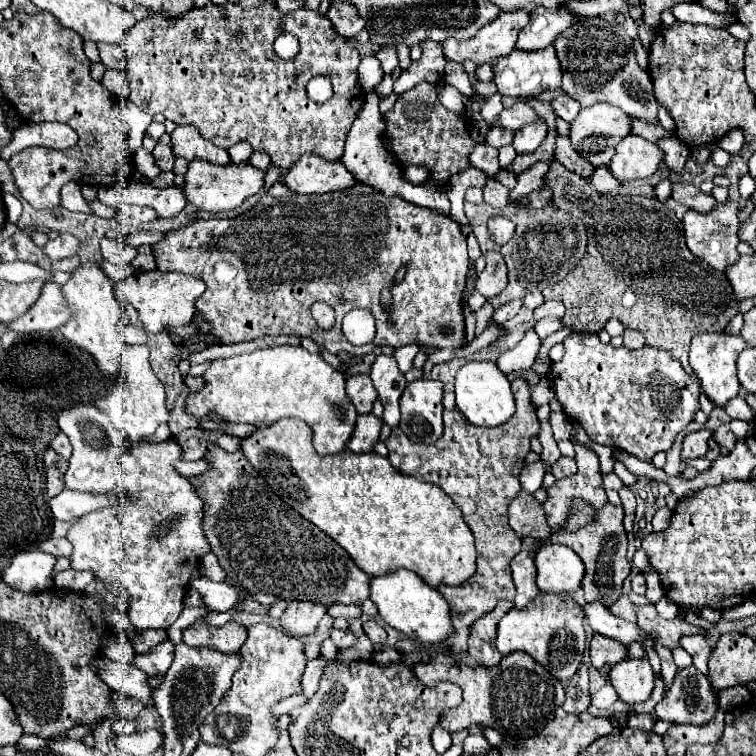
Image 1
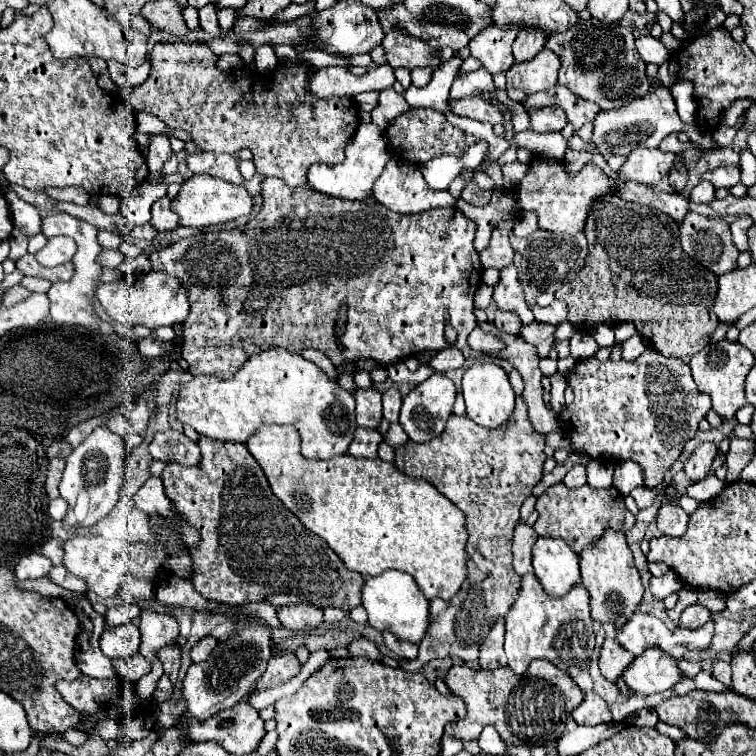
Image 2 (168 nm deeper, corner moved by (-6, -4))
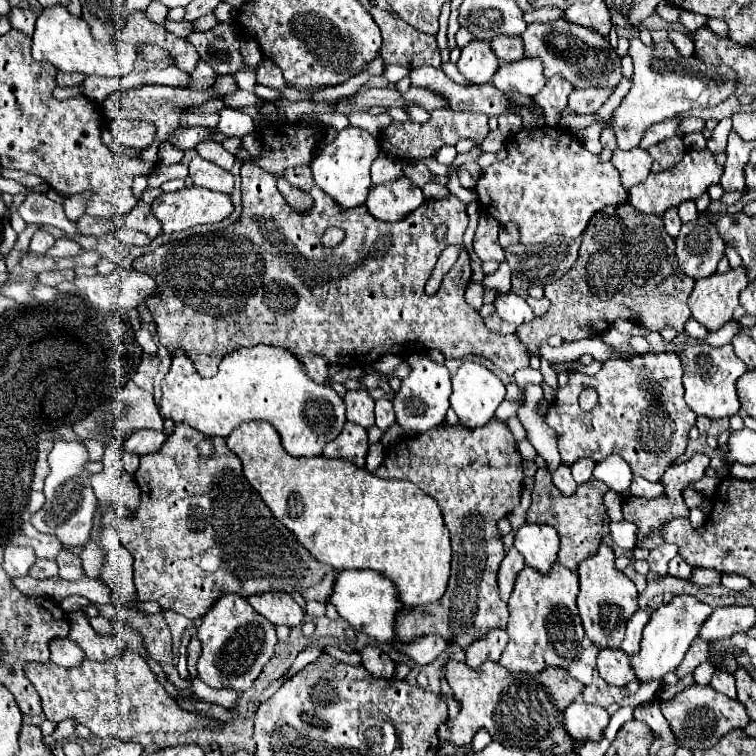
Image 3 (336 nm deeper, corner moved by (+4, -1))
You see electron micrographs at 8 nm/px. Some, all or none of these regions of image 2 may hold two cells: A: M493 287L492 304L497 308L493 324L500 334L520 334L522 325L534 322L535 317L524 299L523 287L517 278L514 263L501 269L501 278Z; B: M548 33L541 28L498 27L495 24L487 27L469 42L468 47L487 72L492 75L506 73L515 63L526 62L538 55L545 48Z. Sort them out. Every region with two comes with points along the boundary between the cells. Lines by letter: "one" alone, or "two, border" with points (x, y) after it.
A: two, border (497, 309), (515, 313), (522, 324)
B: two, border (520, 29), (511, 43), (511, 52), (515, 62)

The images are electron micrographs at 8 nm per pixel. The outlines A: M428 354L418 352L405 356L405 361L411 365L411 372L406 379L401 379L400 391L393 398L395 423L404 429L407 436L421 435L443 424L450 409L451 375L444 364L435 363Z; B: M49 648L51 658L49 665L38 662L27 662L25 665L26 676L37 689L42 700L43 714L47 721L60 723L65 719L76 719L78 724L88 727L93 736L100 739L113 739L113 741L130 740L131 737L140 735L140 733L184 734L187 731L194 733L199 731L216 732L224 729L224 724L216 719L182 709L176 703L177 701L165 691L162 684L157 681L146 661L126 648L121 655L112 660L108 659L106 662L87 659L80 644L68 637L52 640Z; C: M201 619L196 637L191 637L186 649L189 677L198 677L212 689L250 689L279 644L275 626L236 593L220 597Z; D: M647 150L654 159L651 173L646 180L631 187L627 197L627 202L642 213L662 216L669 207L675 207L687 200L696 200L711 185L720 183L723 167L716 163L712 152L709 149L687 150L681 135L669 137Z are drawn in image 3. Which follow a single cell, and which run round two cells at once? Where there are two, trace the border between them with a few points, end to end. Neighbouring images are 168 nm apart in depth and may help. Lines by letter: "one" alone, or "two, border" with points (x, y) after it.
A: one
B: two, border (86, 659), (73, 668), (65, 668), (51, 662)
C: two, border (196, 637), (200, 644), (199, 657), (195, 662), (197, 676)
D: two, border (687, 150), (675, 165), (660, 172), (651, 172)

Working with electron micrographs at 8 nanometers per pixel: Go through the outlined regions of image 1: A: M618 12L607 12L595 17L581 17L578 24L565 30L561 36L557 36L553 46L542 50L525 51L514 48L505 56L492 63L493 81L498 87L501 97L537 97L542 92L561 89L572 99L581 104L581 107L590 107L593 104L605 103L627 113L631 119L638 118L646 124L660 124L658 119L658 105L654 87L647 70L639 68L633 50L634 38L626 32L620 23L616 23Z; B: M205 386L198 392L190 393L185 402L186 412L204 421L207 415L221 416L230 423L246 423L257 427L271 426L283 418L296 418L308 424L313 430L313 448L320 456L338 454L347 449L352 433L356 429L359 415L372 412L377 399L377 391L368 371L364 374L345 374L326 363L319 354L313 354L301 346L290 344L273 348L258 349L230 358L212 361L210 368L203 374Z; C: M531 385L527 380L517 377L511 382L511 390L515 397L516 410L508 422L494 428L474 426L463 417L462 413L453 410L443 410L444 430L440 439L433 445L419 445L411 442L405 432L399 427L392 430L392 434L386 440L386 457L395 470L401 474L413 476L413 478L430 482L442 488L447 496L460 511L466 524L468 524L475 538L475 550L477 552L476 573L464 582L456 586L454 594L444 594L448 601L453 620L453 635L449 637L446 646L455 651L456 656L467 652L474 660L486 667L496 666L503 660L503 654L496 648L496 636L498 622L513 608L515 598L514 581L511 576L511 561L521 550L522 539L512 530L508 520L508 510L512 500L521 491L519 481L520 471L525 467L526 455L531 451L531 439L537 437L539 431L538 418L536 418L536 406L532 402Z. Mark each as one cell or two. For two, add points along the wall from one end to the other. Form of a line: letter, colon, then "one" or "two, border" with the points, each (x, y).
A: two, border (553, 46), (560, 65), (561, 86)
B: two, border (346, 374), (345, 391), (359, 414)
C: two, border (512, 601), (510, 599), (501, 599), (468, 629), (467, 651)

